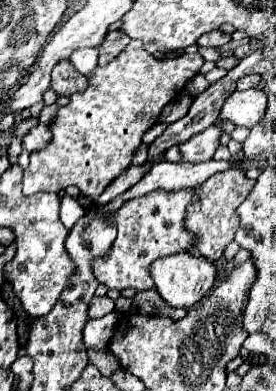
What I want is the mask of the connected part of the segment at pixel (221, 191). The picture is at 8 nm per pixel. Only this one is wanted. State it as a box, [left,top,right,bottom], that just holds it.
[185,168,255,262]

